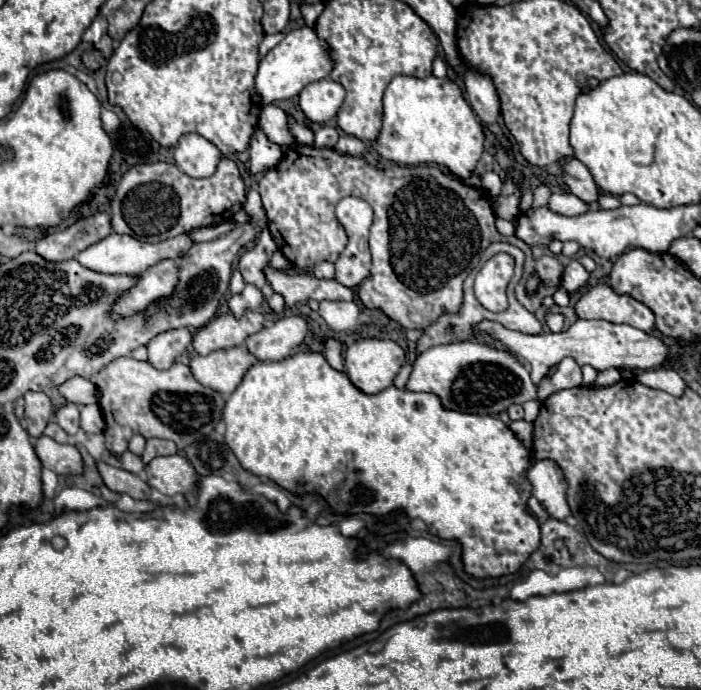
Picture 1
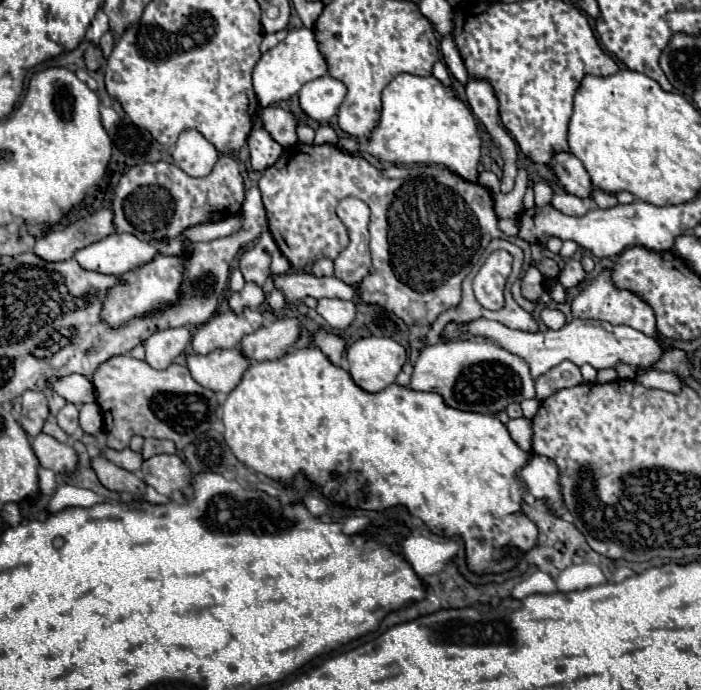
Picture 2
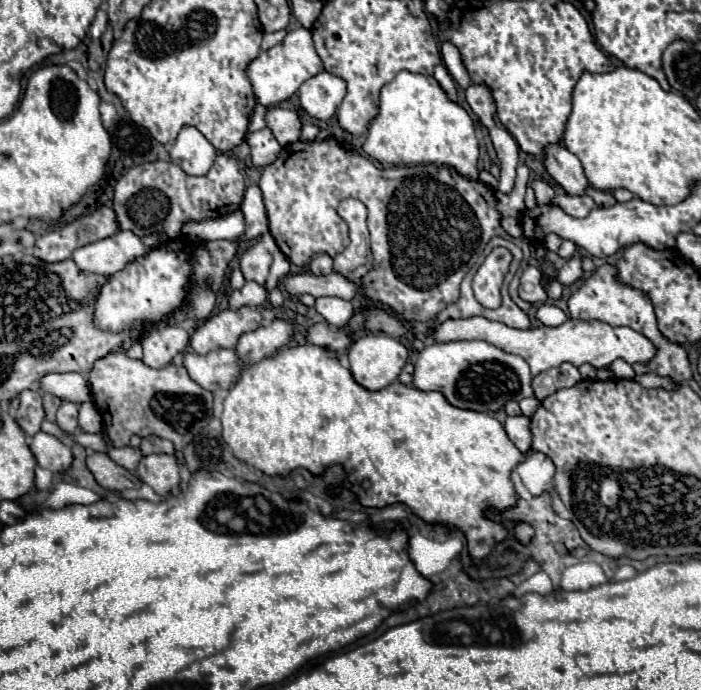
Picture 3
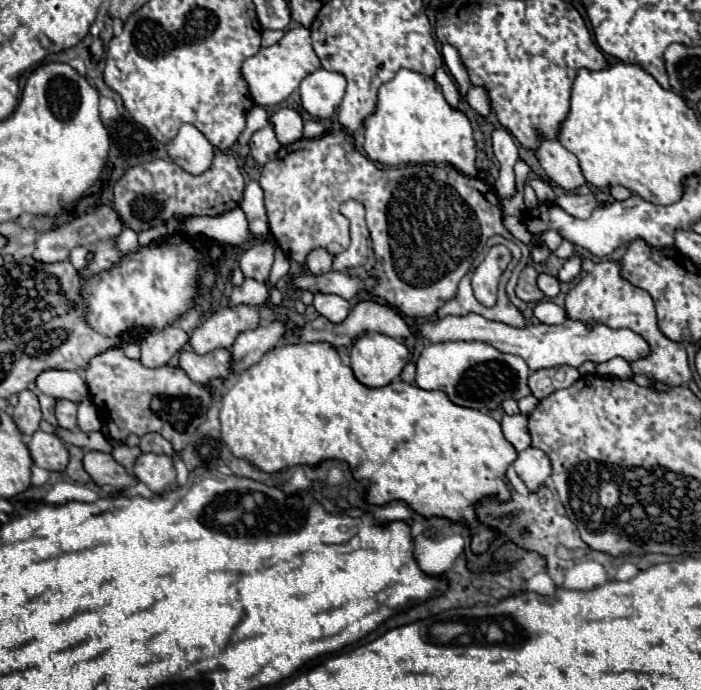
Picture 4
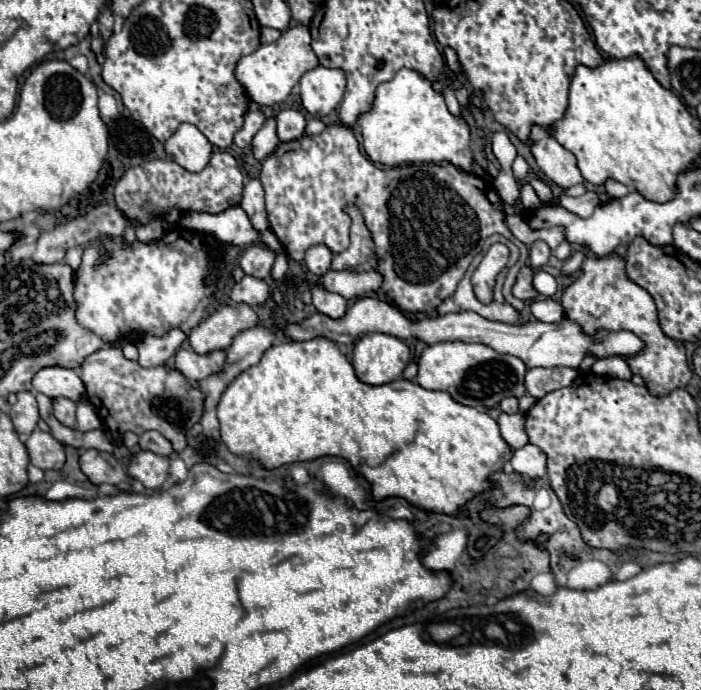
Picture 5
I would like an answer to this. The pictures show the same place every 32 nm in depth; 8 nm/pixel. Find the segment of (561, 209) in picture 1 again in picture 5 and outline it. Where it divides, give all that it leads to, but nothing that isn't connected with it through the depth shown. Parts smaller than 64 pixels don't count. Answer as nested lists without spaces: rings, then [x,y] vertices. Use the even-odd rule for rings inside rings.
[[[588,190],[586,194],[582,194],[578,198],[562,196],[562,200],[560,200],[560,206],[564,206],[566,210],[570,210],[582,218],[588,218],[598,204],[600,204],[600,198],[598,198],[598,192],[594,192],[594,190]]]

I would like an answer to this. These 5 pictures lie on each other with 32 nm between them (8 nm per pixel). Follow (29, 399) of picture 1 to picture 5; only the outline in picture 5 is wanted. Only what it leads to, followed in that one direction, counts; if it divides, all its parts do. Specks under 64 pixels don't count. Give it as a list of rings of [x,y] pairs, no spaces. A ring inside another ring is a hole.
[[[20,392],[18,394],[18,400],[10,410],[10,418],[12,418],[14,430],[18,434],[30,436],[34,432],[36,422],[40,420],[40,414],[38,414],[36,400],[34,400],[34,396],[30,392]]]

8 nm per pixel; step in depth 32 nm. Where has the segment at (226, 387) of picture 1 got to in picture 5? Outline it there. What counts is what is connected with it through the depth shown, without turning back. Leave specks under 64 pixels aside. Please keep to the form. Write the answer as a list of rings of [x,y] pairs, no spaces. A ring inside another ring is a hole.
[[[186,348],[176,350],[176,370],[182,372],[182,376],[186,376],[190,382],[198,382],[214,372],[220,372],[224,366],[224,360],[226,360],[226,352],[222,350],[210,352],[204,356]]]

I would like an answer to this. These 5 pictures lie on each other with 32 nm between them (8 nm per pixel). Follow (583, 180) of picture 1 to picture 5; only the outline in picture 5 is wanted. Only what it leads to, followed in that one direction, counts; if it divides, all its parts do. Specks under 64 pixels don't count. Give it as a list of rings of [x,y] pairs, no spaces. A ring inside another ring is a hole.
[[[530,126],[530,150],[538,168],[560,188],[570,188],[580,184],[584,178],[578,172],[572,152],[566,152],[542,126]]]

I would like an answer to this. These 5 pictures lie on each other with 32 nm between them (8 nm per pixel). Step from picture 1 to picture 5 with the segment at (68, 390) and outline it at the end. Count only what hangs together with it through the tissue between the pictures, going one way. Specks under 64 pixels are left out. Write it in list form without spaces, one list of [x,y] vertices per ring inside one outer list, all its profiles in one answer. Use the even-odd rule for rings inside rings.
[[[50,366],[50,368],[40,368],[34,374],[32,386],[36,392],[42,392],[50,398],[70,398],[70,400],[80,400],[84,394],[84,384],[76,370],[62,368],[62,366]]]

